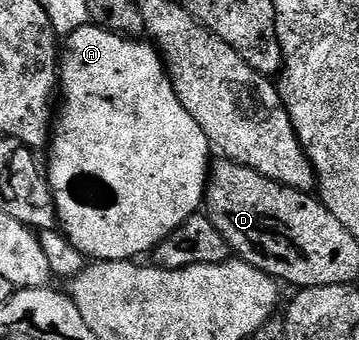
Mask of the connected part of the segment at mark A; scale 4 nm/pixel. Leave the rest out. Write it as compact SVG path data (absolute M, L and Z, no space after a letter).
M90 22L79 28L74 34L66 37L65 47L61 52L61 67L59 69L58 83L61 85L61 96L63 92L63 113L58 113L57 119L53 124L53 135L49 140L49 153L51 152L51 165L46 165L45 171L47 174L47 181L51 184L51 193L55 199L55 214L57 217L58 227L61 229L68 242L76 248L77 251L82 252L84 257L90 258L95 262L102 262L104 260L130 260L134 261L139 258L142 252L150 253L161 241L169 234L173 234L173 230L177 230L184 224L189 217L196 215L204 207L205 197L207 194L207 173L213 163L213 149L209 138L205 138L205 130L201 130L201 126L197 126L197 122L193 122L193 114L189 114L189 110L185 110L185 106L181 106L181 98L177 98L177 94L171 85L171 79L167 76L167 69L163 62L163 57L159 55L158 48L150 42L144 42L139 38L128 38L126 36L118 36L116 32L110 32L107 28L99 28L97 25Z

